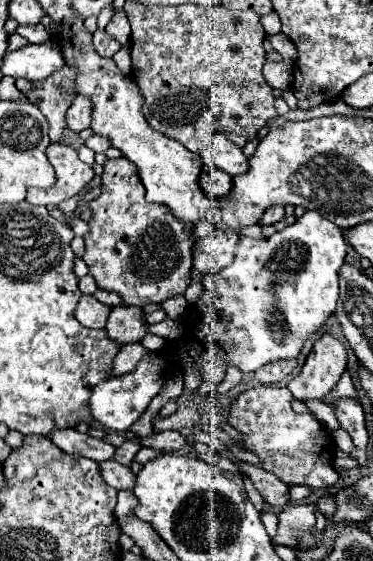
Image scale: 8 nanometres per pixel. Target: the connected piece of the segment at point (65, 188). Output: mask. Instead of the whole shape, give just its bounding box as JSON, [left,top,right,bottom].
[27,144,95,206]

